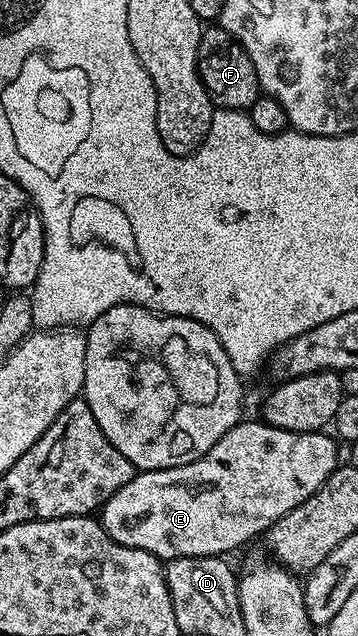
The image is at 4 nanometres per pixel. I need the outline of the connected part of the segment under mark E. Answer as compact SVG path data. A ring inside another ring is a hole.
M240 420L238 425L234 425L223 438L216 443L213 448L201 455L201 459L197 459L193 463L185 463L181 467L169 467L168 469L148 469L146 471L136 472L135 478L129 483L125 483L125 487L121 487L121 491L117 491L113 496L105 502L101 510L101 520L103 530L112 537L117 543L121 543L125 547L137 547L141 551L149 551L160 559L170 559L173 557L218 557L220 555L228 555L234 549L242 547L246 541L251 541L255 536L266 534L273 523L277 523L277 519L281 519L285 515L289 515L289 511L293 511L293 507L301 507L301 503L305 503L305 499L309 499L319 488L329 479L331 472L339 468L341 464L341 449L337 444L334 436L328 435L326 432L317 433L294 433L293 431L285 431L278 429L272 425L264 423L262 420L247 421Z

